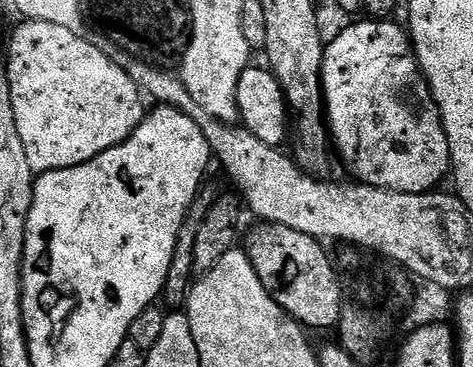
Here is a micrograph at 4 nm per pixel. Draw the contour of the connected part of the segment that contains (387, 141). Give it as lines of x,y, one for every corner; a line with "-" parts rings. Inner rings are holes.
364,21
345,27
325,45
321,89
325,92
327,127
335,151
349,166
354,180
399,193
422,195
440,188
451,171
447,133
429,84
417,66
406,28
394,21

